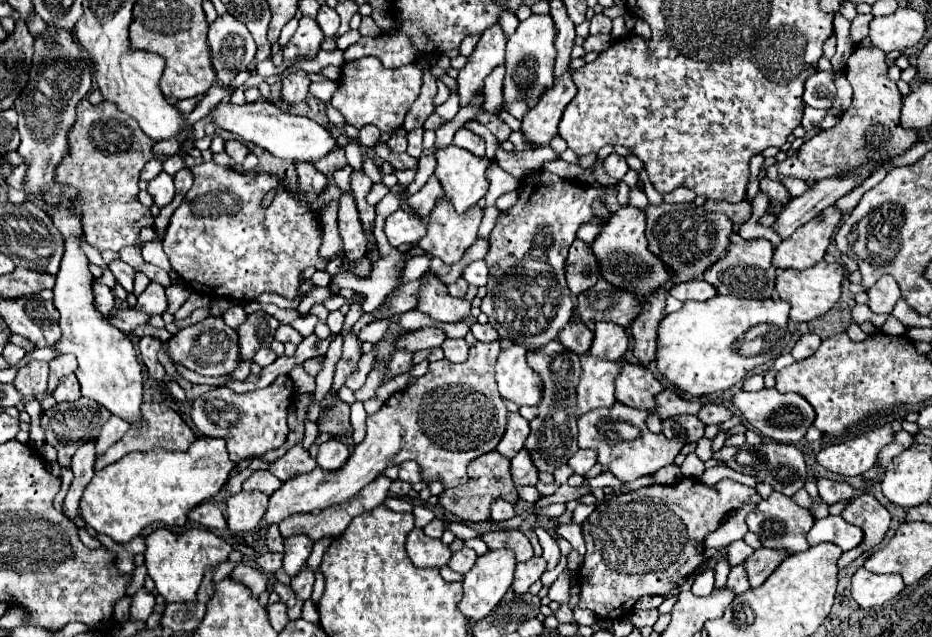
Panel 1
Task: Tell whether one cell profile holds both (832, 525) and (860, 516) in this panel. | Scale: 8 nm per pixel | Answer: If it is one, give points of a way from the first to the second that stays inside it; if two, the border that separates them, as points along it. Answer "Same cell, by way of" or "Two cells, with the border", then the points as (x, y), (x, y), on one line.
Two cells, with the border (841, 515), (849, 524), (858, 526), (864, 534), (863, 541), (856, 548), (848, 552), (842, 552)

